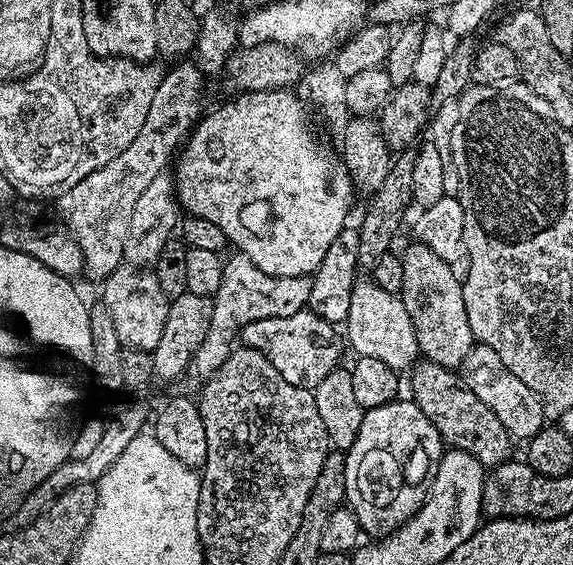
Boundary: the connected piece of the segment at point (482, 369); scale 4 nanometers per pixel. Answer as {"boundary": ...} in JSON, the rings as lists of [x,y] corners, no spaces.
{"boundary":[[[482,345],[472,346],[471,351],[463,359],[461,376],[465,386],[497,415],[508,435],[516,440],[532,439],[545,425],[545,408],[542,399],[532,393],[529,385],[521,381],[521,377],[509,373],[505,361],[501,361],[501,357],[493,353],[493,349]]]}

